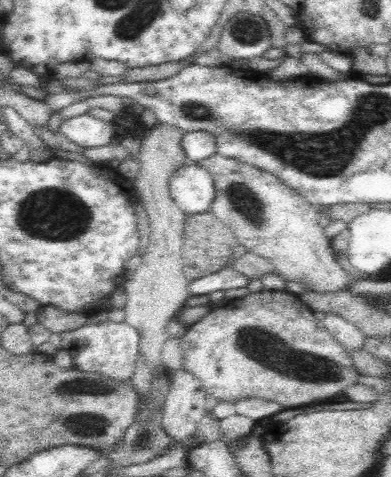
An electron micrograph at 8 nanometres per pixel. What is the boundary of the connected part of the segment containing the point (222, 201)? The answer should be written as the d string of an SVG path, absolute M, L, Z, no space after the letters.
M217 153L197 164L207 169L214 181L215 197L208 211L235 234L237 241L246 247L247 251L256 253L271 263L275 272L282 278L296 281L306 290L321 291L321 293L343 291L357 281L355 276L345 272L337 262L337 255L331 248L332 240L325 237L326 229L319 226L319 211L315 209L317 206L305 200L299 192L293 191L271 173L265 173L257 167L245 165L237 159L223 157Z

